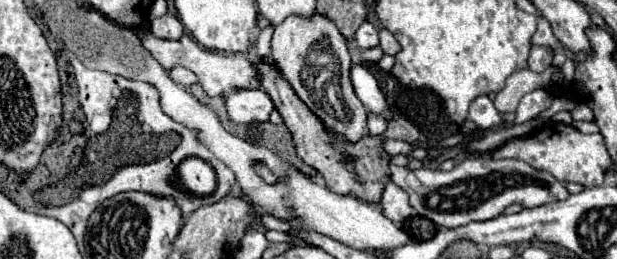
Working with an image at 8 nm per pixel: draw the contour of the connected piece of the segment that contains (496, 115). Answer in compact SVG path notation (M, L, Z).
M478 96L472 100L468 118L472 122L476 122L478 128L482 128L482 130L496 128L506 120L506 116L494 108L494 102L488 96Z

